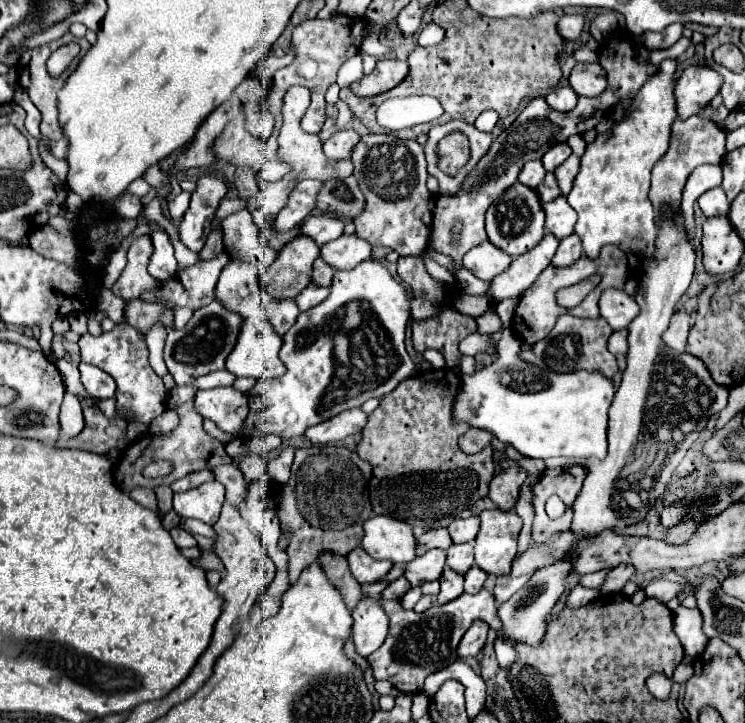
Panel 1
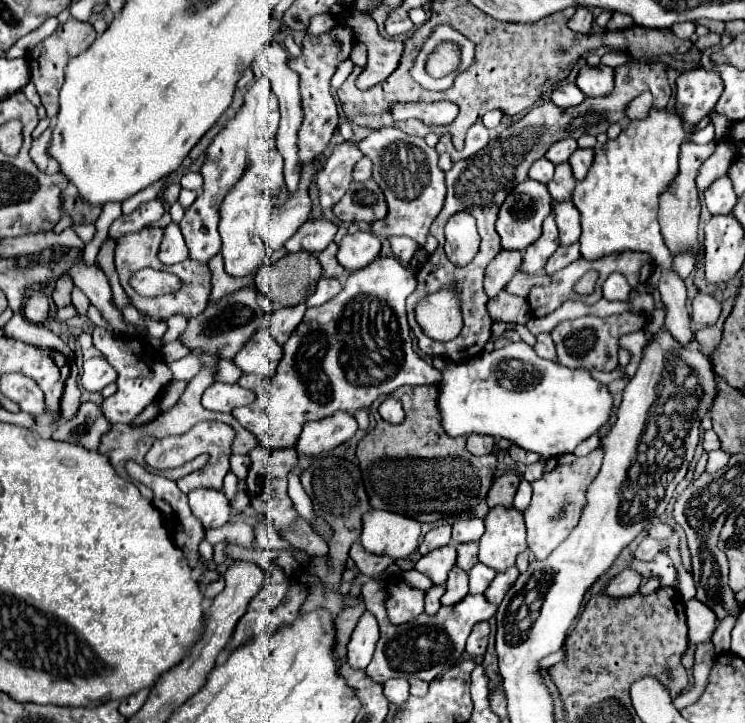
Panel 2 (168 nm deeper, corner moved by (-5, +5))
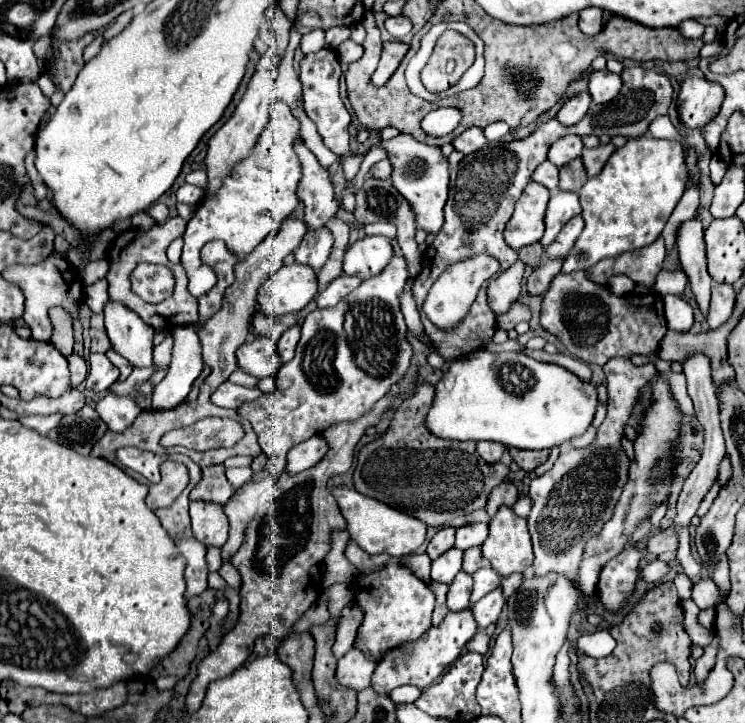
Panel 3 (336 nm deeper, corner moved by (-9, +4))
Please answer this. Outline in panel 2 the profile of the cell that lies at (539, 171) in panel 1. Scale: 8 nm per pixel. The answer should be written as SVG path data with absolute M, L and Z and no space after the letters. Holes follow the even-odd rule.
M541 157L539 161L535 161L535 163L531 165L531 169L529 169L529 179L547 185L547 183L553 179L553 169L555 169L555 165L553 165L551 161L547 161L545 157Z

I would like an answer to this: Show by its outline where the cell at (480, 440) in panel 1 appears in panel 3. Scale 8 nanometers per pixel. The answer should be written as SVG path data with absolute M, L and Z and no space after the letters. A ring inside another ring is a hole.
M477 442L477 454L489 464L497 462L503 452L505 452L505 446L499 442Z

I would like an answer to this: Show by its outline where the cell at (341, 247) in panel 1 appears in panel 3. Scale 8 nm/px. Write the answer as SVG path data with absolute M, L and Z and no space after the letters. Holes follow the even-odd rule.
M365 236L347 246L343 258L343 272L359 276L361 280L379 274L393 256L391 240L385 236Z

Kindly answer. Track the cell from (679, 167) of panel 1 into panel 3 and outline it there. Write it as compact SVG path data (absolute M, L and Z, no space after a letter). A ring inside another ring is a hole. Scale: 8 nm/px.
M699 216L685 220L677 230L677 260L685 274L689 276L695 300L703 314L707 314L709 296L711 296L711 276L707 272L703 224Z

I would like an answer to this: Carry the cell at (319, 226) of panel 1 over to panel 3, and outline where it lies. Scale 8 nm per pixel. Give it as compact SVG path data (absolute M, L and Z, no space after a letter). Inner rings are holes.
M319 228L319 230L309 230L305 234L305 238L301 240L301 244L295 248L295 262L299 264L307 264L313 270L319 270L333 246L333 234L327 228Z

